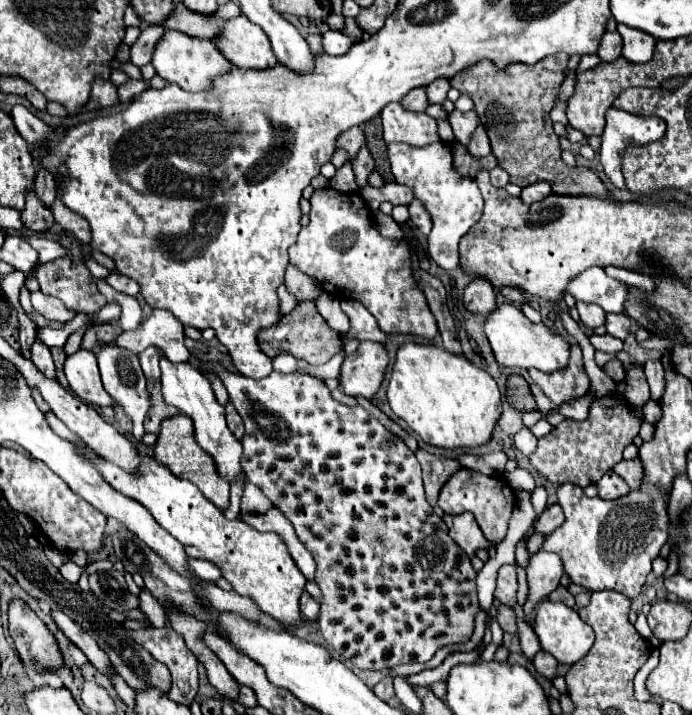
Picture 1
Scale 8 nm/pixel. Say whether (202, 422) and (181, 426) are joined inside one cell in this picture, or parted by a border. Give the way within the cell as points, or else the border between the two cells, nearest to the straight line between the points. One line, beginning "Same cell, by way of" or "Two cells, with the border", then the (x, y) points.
Two cells, with the border (179, 414), (185, 414), (191, 419), (195, 441), (211, 455), (215, 462), (217, 473), (230, 483)

